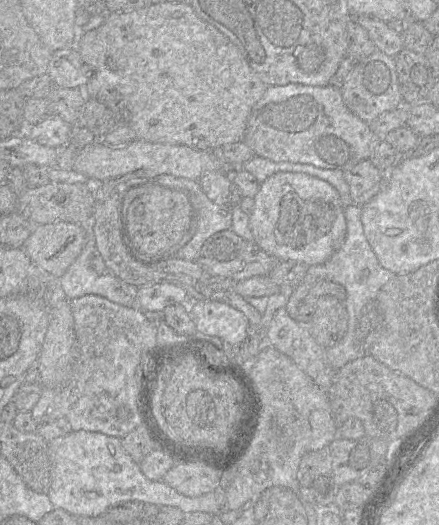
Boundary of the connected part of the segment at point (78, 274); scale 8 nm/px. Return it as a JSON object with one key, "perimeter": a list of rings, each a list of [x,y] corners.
{"perimeter":[[[90,223],[86,226],[89,230],[89,234],[87,236],[82,252],[73,262],[73,264],[68,268],[66,273],[60,278],[61,286],[66,298],[71,301],[84,295],[93,294],[102,296],[122,306],[139,308],[136,297],[138,290],[137,287],[129,285],[108,271],[104,274],[99,275],[91,267],[91,259],[97,253],[97,251],[95,238],[90,232]]]}

